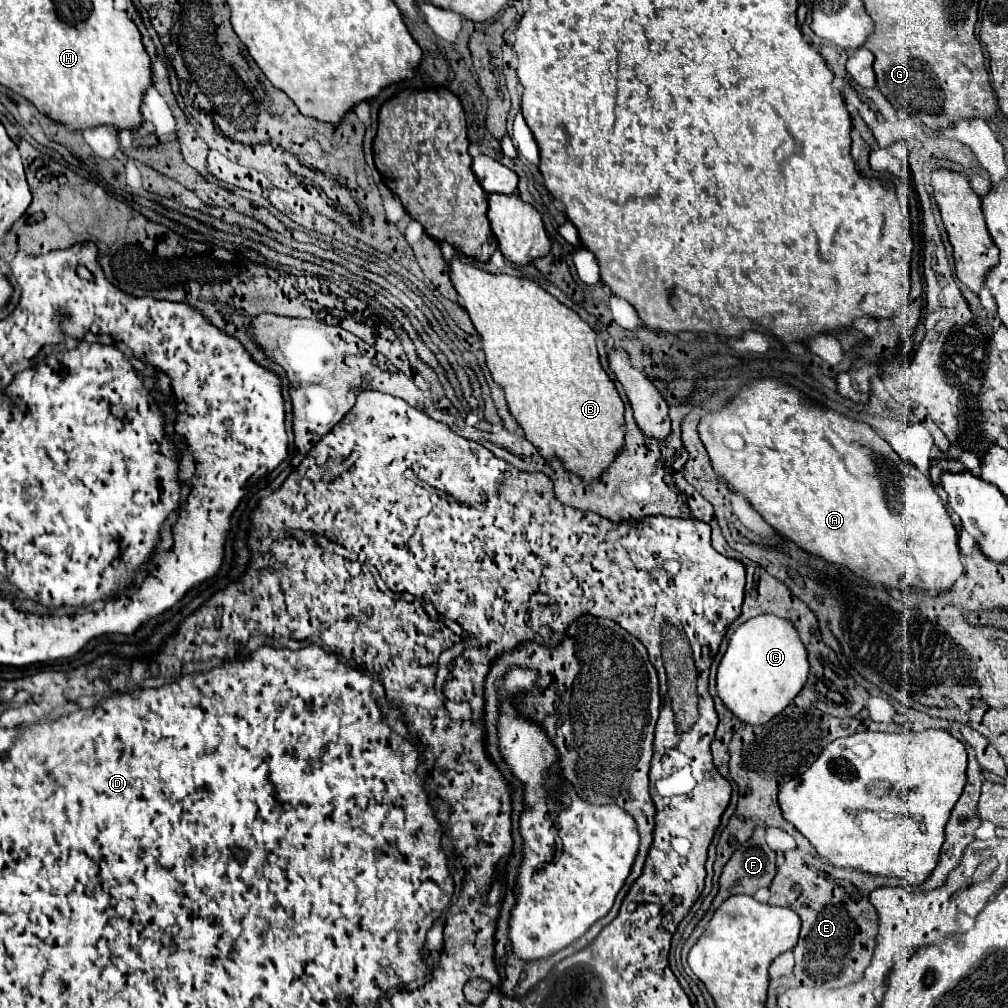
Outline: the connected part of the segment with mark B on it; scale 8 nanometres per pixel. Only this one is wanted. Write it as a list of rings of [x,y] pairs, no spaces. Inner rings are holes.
[[[457,251],[449,261],[449,277],[463,299],[463,307],[467,309],[477,333],[481,335],[493,381],[505,389],[509,409],[523,427],[525,437],[539,447],[543,457],[561,459],[569,471],[581,475],[583,479],[591,481],[599,477],[623,447],[623,401],[615,383],[599,363],[595,331],[539,283],[525,277],[483,271],[465,263]]]

